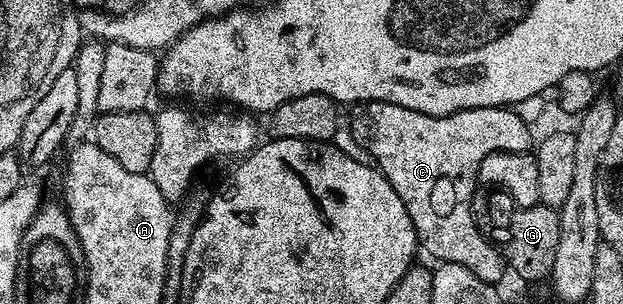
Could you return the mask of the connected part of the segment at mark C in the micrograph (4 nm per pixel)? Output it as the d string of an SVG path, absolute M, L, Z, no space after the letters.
M367 100L356 105L352 112L349 132L363 151L374 156L375 167L383 173L387 182L391 182L391 186L395 186L395 194L403 198L403 206L407 206L407 214L411 214L411 222L417 231L418 245L424 251L426 248L434 256L434 261L467 266L471 274L483 278L483 282L488 284L501 282L507 273L505 257L500 247L477 229L477 220L473 217L473 198L479 188L477 175L483 158L493 152L529 152L535 144L531 125L519 118L509 106L464 108L462 112L452 112L450 116L432 116L387 102Z

